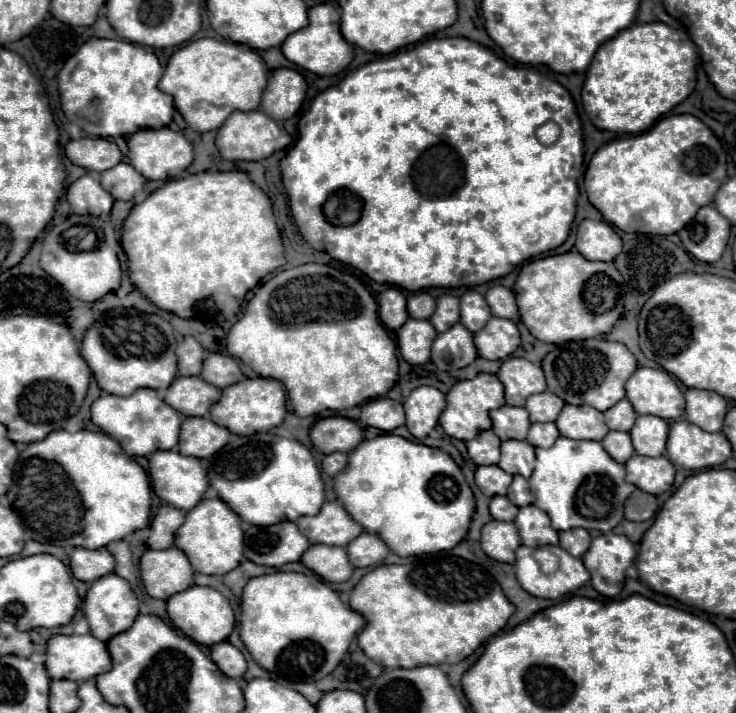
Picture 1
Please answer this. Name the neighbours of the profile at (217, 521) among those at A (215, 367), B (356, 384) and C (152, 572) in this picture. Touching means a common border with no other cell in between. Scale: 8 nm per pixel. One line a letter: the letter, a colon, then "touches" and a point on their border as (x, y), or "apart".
A: apart
B: apart
C: touches (185, 556)

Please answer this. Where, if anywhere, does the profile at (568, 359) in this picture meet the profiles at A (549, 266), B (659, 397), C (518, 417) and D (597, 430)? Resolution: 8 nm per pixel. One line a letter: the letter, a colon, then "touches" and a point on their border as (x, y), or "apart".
A: touches (578, 339)
B: touches (627, 380)
C: apart
D: touches (585, 404)

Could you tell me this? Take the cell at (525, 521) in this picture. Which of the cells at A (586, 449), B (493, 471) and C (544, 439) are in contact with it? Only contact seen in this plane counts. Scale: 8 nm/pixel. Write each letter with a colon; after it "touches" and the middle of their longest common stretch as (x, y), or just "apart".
A: touches (548, 515)
B: apart
C: apart

